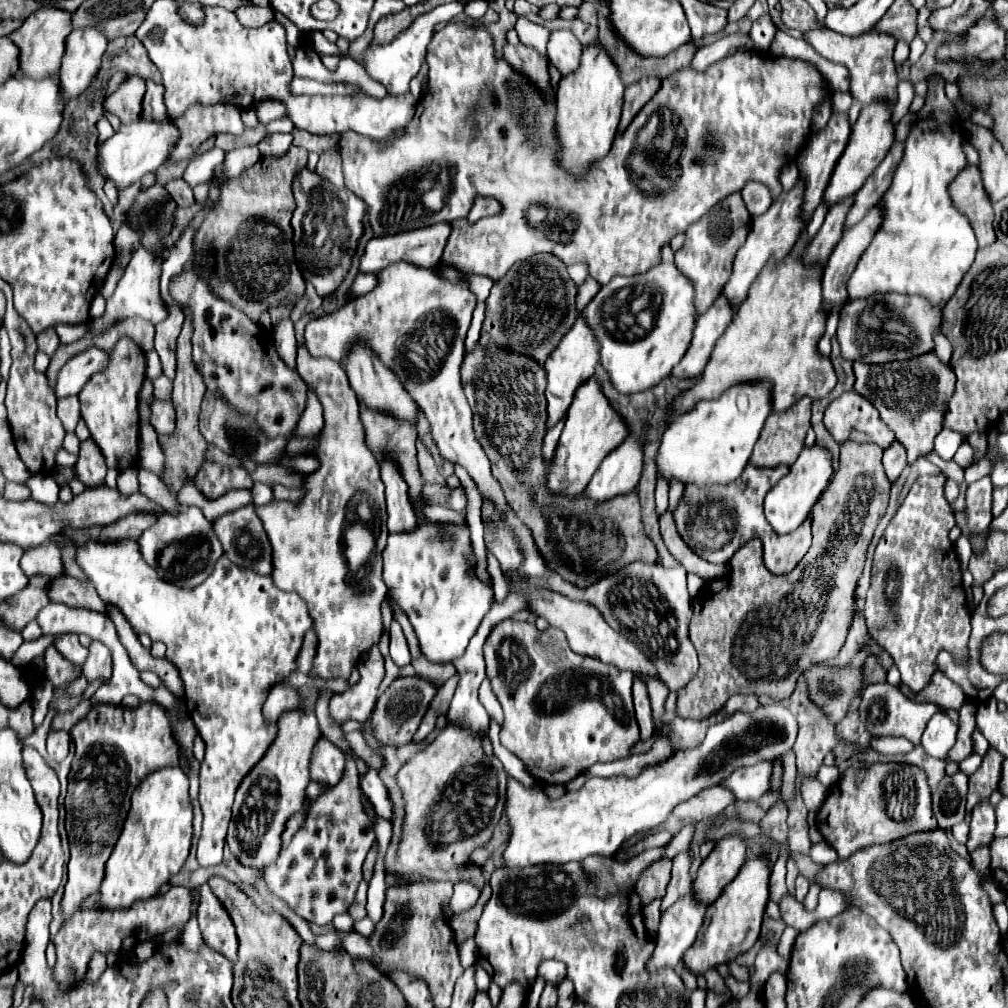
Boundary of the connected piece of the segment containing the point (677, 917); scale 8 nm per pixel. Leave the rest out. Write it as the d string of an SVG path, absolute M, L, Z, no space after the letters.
M684 896L662 914L650 970L658 970L662 966L676 968L680 964L684 952L696 942L704 924L706 908L708 906L696 902L694 896Z

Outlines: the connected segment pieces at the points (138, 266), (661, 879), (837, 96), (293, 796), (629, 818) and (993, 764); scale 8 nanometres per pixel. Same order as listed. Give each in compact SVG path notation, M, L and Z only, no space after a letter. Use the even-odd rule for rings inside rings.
M142 244L136 246L134 254L132 254L132 260L124 272L124 276L120 278L118 286L116 286L116 292L108 298L106 302L106 312L102 318L96 318L96 320L90 320L82 326L56 326L56 334L60 338L60 344L70 344L78 338L82 338L88 330L92 332L102 332L102 328L106 326L112 326L114 320L118 318L130 318L130 316L140 316L152 324L158 324L162 320L168 318L168 312L166 312L166 304L162 302L160 298L160 274L162 274L162 264L164 264L166 256L162 252L152 252L148 248L144 248Z
M658 860L650 868L646 868L636 884L636 892L640 896L642 908L652 904L654 900L662 900L666 894L666 886L670 882L670 860Z
M832 92L832 112L848 112L852 104L852 94L846 92Z
M300 690L302 700L306 702L306 710L304 712L286 712L278 718L278 736L272 742L268 754L264 754L262 762L258 762L258 766L248 774L252 780L244 780L246 786L250 790L246 790L246 794L250 794L248 798L252 798L256 802L256 808L264 806L264 800L274 800L276 808L270 814L266 826L268 830L260 836L260 844L256 850L252 852L236 852L240 864L250 866L250 868L264 868L270 862L274 862L274 858L278 858L280 848L282 848L282 832L286 828L286 822L292 814L300 812L304 808L304 800L306 796L306 786L310 784L310 758L312 758L312 748L320 738L320 728L318 728L318 720L314 716L314 704L318 700L320 690Z
M762 704L754 712L738 710L724 722L710 726L700 746L678 750L668 760L646 766L636 778L590 778L582 790L566 792L558 800L550 800L542 788L526 788L508 778L506 812L512 832L504 852L506 864L524 868L584 860L590 854L614 856L626 840L664 824L674 806L700 790L720 786L738 768L772 762L786 754L792 750L796 736L798 722L786 708Z
M990 748L982 760L982 766L970 776L966 812L970 812L976 802L980 802L982 798L988 798L994 790L998 790L998 784L1002 778L1002 762L1004 762L1002 754Z

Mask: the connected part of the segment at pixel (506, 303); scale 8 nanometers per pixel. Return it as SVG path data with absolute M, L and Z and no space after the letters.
M536 254L534 266L530 266L530 260L520 262L520 272L508 272L502 280L494 284L494 290L486 300L486 320L482 326L480 344L490 344L494 340L500 346L506 346L508 350L526 354L536 362L544 364L544 360L558 346L562 336L572 328L576 314L576 284L570 280L566 264L558 262L558 258L554 258L552 254Z

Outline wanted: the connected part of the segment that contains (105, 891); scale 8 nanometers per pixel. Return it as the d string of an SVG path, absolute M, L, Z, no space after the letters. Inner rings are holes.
M160 768L148 774L132 792L132 806L122 834L106 864L106 876L100 886L102 908L130 908L136 900L146 900L180 872L192 842L192 804L188 796L188 778L180 768Z

